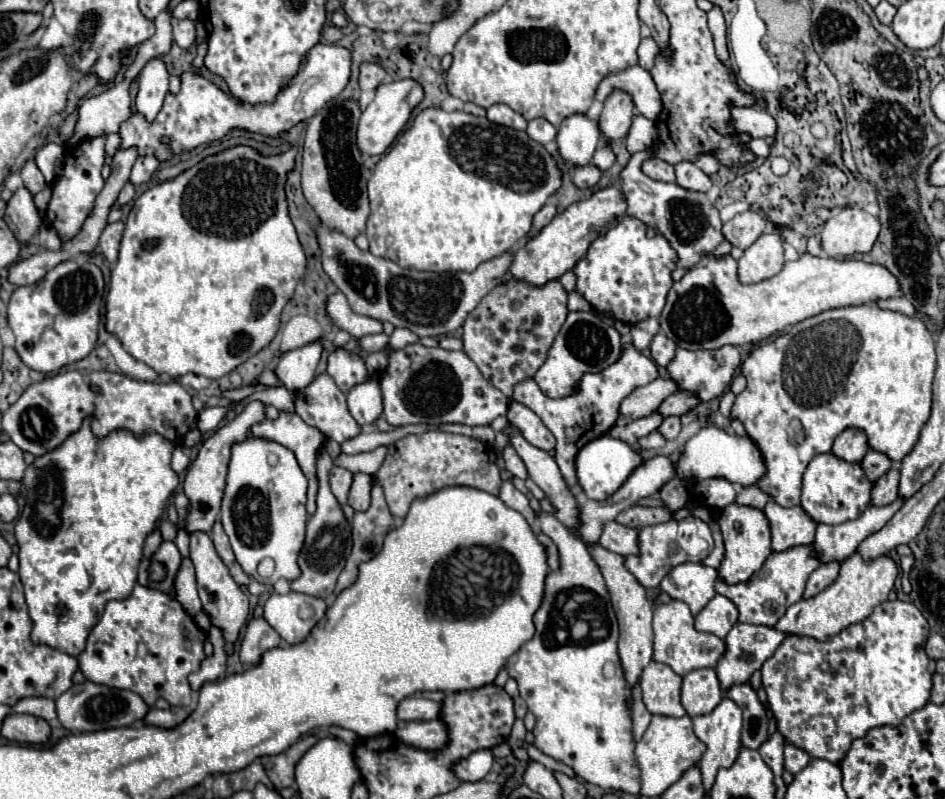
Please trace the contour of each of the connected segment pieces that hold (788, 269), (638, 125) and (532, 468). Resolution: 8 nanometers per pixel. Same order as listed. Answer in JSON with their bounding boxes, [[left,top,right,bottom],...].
[[660,252,902,350],[628,116,658,154],[504,426,578,528]]

